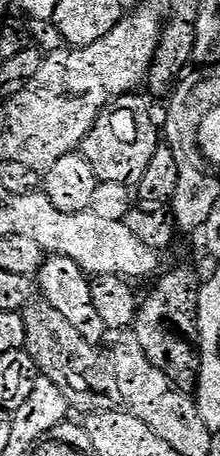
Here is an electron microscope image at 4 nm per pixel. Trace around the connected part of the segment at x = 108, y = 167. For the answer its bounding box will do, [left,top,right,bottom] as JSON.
[82,94,161,185]

